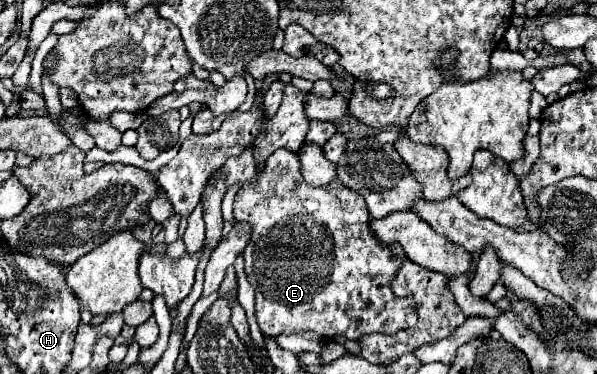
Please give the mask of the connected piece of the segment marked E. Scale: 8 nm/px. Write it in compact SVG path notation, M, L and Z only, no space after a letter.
M274 151L258 181L239 189L233 213L237 221L246 220L252 227L250 245L243 252L244 271L256 291L256 319L262 333L292 335L314 331L330 341L336 335L344 335L346 339L360 339L368 333L394 335L418 323L416 303L392 291L392 279L406 259L404 251L396 245L380 245L374 239L368 227L368 207L352 189L340 181L324 187L304 183L296 153Z

